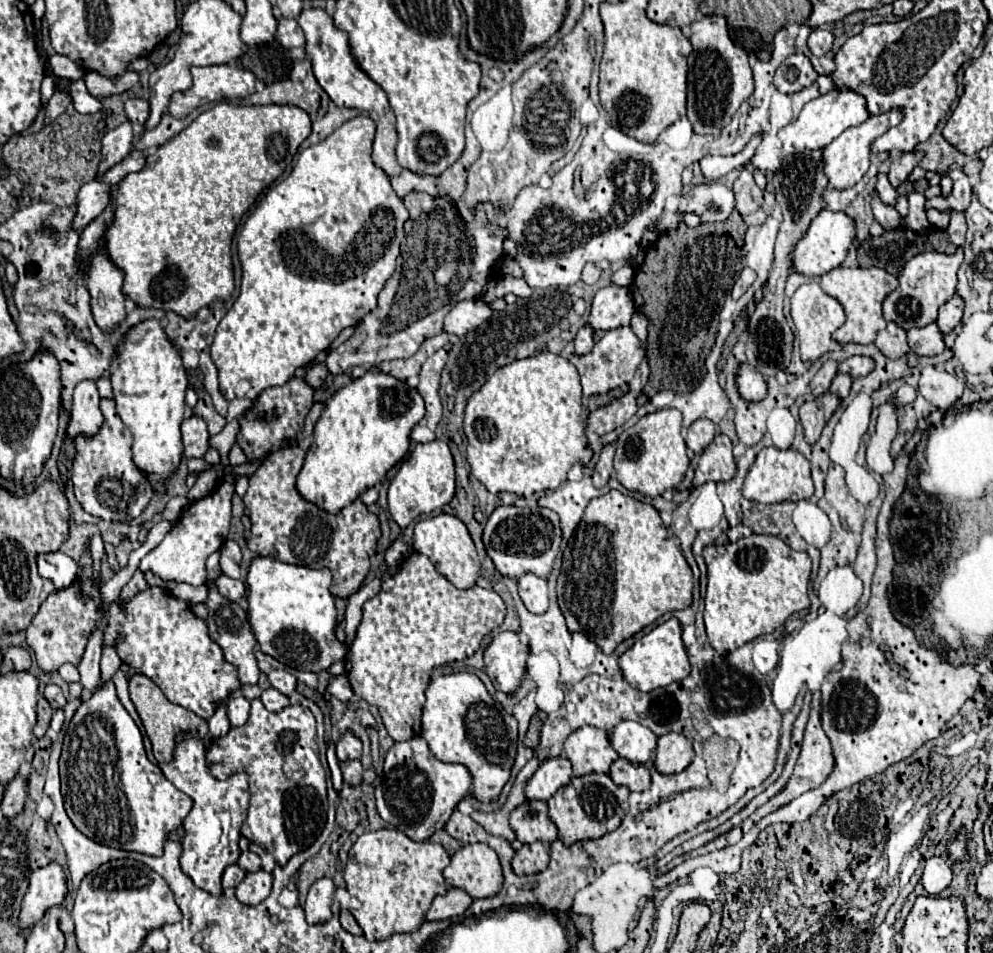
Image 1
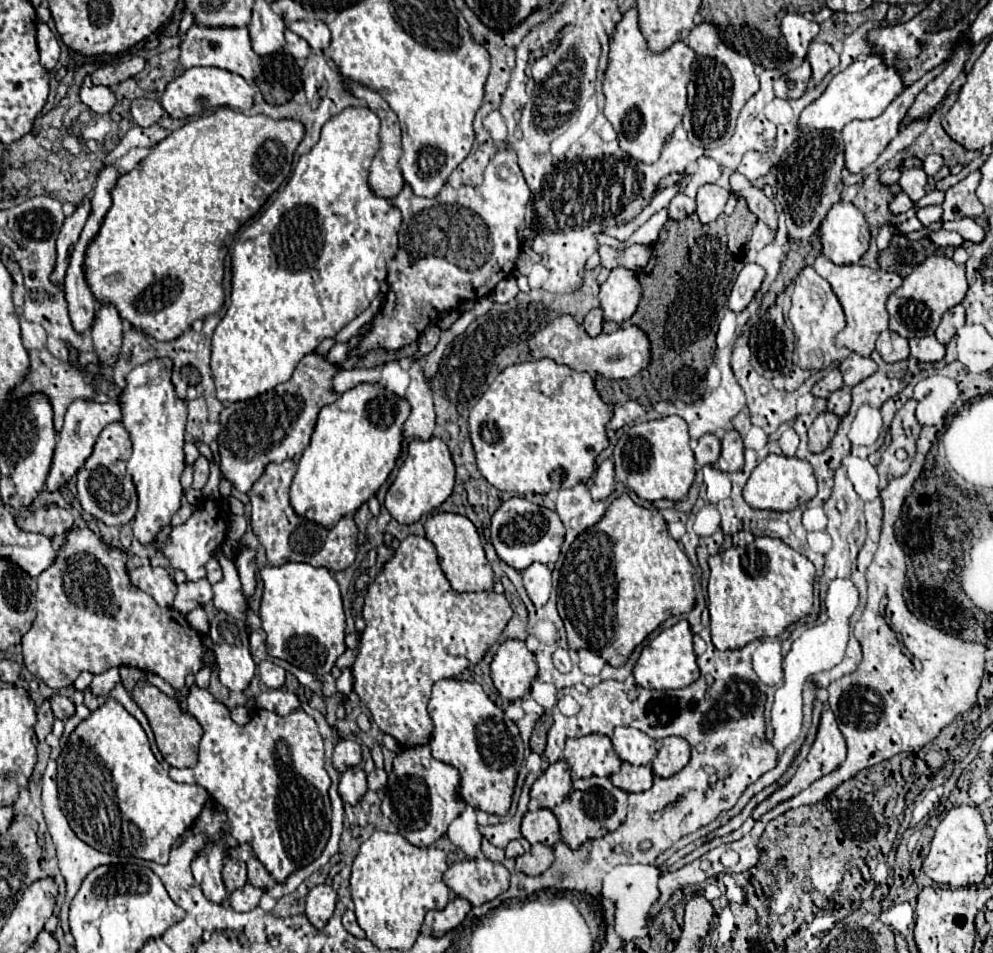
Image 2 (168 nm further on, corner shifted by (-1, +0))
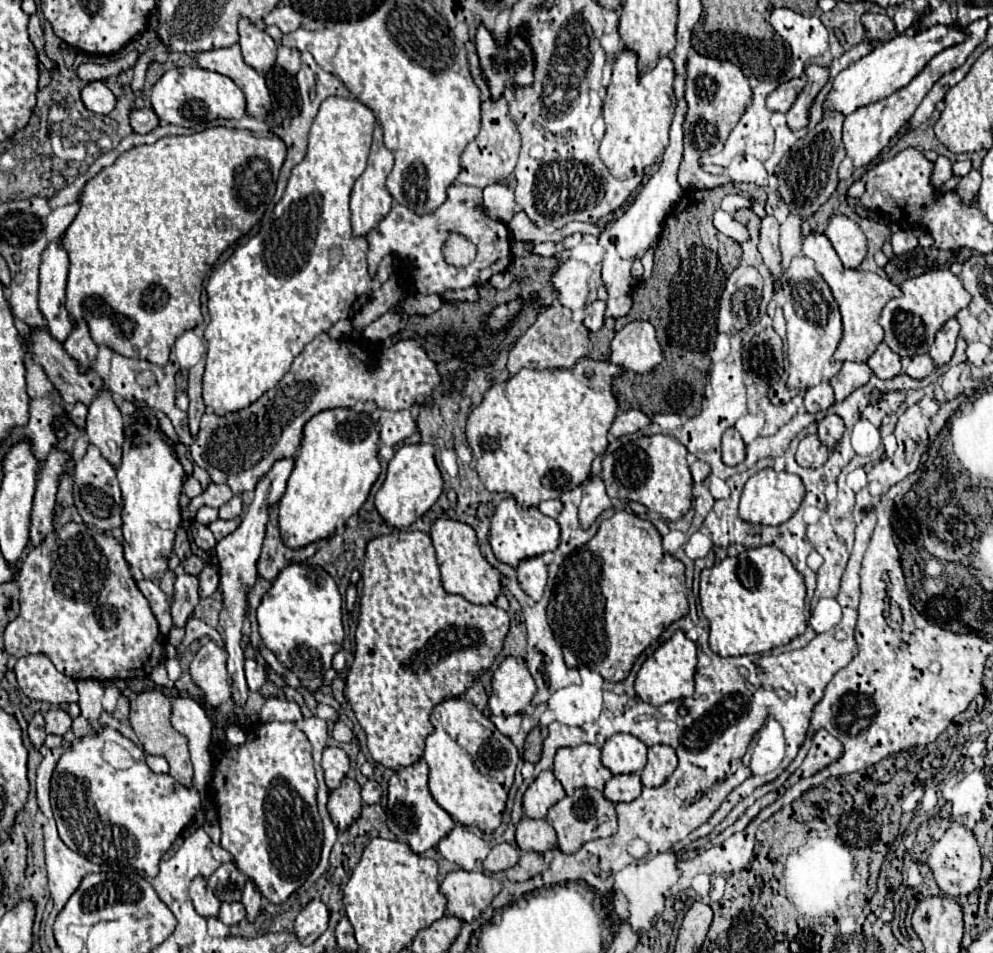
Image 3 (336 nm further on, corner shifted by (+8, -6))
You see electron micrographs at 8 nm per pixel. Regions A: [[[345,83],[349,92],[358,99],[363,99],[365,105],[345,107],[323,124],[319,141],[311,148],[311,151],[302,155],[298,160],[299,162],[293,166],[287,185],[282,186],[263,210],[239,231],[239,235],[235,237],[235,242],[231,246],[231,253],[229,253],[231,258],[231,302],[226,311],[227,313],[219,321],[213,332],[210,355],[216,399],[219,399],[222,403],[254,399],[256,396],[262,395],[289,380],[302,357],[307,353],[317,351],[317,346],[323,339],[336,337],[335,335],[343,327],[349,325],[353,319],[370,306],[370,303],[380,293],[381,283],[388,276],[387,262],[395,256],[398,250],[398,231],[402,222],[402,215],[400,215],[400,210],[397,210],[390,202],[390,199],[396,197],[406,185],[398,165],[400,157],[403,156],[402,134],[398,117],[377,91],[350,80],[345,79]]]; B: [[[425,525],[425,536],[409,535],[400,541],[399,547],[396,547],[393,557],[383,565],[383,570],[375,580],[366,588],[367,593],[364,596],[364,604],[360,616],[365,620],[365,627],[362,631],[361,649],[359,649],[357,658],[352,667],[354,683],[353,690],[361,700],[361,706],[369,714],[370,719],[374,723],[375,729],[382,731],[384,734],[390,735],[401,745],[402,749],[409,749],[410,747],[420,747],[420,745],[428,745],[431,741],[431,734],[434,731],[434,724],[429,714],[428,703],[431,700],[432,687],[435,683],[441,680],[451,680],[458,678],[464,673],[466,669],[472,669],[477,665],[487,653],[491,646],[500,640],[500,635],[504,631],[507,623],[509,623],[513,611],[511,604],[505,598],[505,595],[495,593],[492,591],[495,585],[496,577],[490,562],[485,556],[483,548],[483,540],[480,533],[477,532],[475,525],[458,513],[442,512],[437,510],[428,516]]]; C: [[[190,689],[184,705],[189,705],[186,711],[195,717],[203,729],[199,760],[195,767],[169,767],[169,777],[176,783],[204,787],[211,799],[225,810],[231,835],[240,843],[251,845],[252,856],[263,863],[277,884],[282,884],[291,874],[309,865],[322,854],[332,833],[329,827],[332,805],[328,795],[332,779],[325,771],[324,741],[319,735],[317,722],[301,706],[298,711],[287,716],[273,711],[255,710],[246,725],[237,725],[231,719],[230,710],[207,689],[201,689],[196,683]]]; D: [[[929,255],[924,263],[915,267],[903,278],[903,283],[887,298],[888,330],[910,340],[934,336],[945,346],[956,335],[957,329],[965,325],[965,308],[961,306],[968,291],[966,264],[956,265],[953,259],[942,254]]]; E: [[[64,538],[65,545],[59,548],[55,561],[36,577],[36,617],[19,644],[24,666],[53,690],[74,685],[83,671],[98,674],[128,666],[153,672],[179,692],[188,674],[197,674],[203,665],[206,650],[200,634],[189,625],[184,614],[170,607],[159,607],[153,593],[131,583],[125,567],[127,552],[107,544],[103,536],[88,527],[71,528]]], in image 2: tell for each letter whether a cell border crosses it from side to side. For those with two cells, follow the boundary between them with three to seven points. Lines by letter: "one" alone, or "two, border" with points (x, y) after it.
A: two, border (365, 106), (379, 120), (379, 145), (367, 172), (367, 184), (375, 195), (389, 200)
B: two, border (425, 535), (434, 545), (440, 568), (448, 582), (456, 590), (459, 592), (491, 590)
C: one
D: two, border (959, 304), (957, 303), (952, 306), (941, 317), (934, 335)
E: one

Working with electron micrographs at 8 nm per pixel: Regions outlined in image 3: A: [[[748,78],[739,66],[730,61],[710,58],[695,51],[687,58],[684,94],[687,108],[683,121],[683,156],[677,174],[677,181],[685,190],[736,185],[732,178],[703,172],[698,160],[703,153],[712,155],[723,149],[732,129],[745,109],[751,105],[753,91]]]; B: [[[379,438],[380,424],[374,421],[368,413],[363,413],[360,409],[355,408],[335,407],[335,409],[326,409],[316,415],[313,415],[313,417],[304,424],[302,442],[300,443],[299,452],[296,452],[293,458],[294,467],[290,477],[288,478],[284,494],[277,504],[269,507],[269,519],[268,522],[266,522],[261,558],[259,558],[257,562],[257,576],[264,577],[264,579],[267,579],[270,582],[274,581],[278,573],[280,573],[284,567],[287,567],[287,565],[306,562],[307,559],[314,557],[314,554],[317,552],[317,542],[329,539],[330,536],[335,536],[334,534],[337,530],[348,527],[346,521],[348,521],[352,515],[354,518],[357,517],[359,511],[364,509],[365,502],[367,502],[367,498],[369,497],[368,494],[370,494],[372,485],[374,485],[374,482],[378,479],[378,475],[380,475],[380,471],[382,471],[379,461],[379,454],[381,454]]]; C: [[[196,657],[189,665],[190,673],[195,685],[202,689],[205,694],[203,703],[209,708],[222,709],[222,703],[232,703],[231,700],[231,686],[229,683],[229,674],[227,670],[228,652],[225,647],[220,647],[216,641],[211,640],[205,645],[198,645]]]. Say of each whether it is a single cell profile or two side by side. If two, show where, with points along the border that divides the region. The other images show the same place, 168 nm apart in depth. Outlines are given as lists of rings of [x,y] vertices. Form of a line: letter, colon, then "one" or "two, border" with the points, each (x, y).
A: one
B: two, border (277, 504), (275, 514), (280, 539), (289, 548), (298, 548), (308, 543), (315, 543)
C: one

